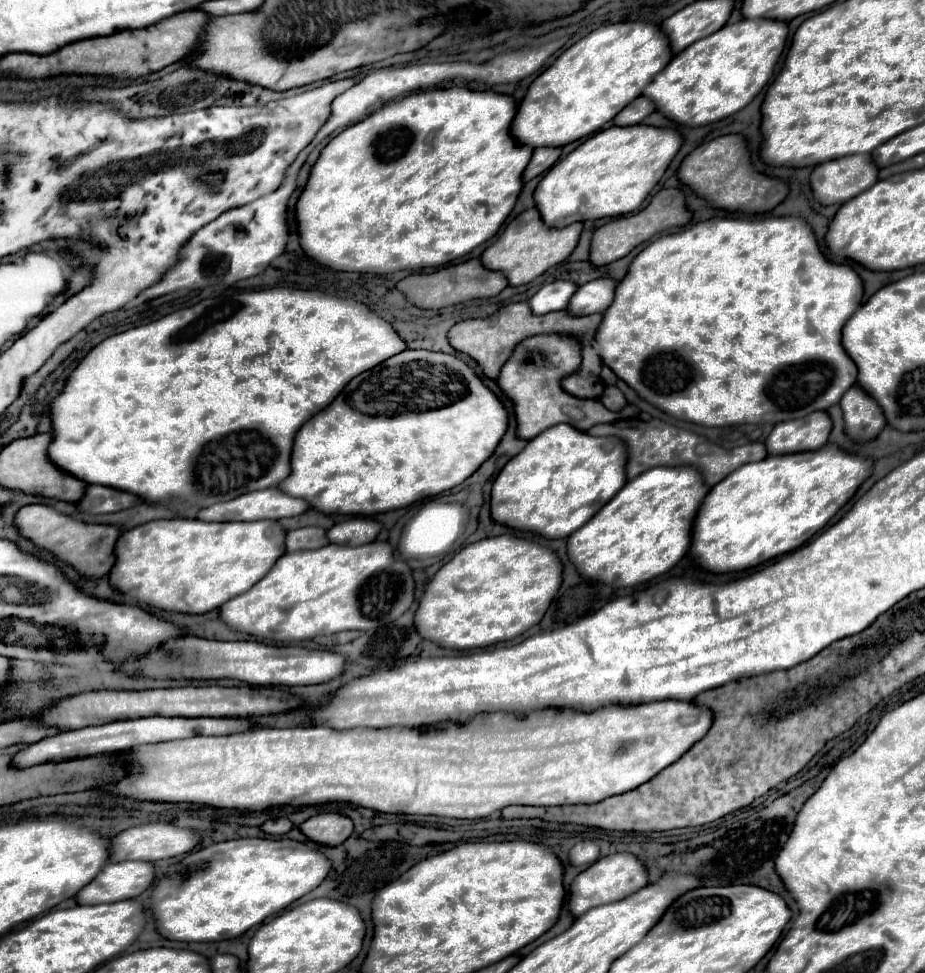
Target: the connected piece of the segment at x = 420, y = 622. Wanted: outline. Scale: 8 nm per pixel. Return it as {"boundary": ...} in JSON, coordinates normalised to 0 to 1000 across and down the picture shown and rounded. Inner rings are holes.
{"boundary":[[[558,550],[528,552],[502,562],[467,593],[450,628],[450,646],[482,667],[523,667],[582,642],[605,601],[608,579],[597,564]]]}

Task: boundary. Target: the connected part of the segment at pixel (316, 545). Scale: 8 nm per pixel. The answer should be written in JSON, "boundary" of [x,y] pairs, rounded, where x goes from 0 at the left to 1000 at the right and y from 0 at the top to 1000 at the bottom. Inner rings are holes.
{"boundary":[[[324,542],[318,546],[311,546],[309,550],[309,566],[322,566],[322,564],[346,564],[355,560],[352,546],[346,542]]]}

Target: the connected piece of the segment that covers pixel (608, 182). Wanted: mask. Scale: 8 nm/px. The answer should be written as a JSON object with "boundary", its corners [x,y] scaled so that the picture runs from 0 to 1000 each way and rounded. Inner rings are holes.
{"boundary":[[[683,128],[646,135],[636,141],[625,153],[605,163],[584,186],[577,205],[592,233],[612,233],[623,227],[666,223],[688,217],[707,190],[714,186],[739,141],[729,131]]]}

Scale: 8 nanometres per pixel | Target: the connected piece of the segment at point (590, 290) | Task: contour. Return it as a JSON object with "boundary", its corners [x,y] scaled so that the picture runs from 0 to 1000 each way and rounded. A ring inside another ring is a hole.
{"boundary":[[[659,285],[642,287],[638,291],[631,291],[618,309],[614,311],[614,320],[618,324],[640,324],[640,322],[653,322],[662,309],[666,299],[666,289]]]}

